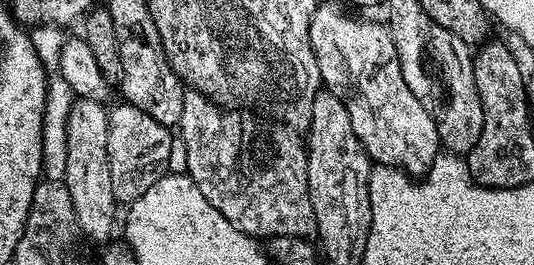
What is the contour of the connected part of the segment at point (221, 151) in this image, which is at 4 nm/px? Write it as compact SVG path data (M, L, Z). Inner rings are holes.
M201 91L184 92L178 139L184 142L186 173L202 189L202 197L240 232L257 240L267 241L275 235L315 236L316 218L308 192L308 152L301 136L299 139L299 134L287 126L272 121L259 123L220 107Z

